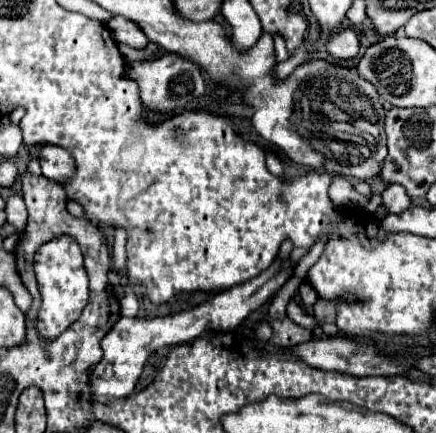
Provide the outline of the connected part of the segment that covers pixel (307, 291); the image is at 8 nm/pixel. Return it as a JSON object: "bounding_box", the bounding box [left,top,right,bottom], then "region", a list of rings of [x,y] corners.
{"bounding_box":[299,284,317,306],"region":[[[301,284],[299,287],[299,294],[302,302],[305,305],[312,306],[317,301],[317,294],[315,290],[308,284]]]}

